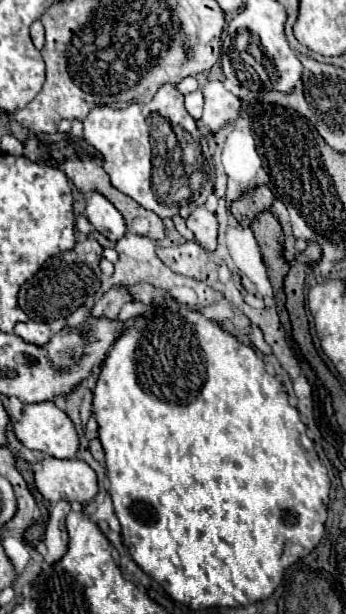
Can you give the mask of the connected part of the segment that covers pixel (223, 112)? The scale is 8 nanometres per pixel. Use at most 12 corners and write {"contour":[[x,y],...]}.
{"contour":[[220,81],[200,87],[210,131],[238,117],[240,99]]}

